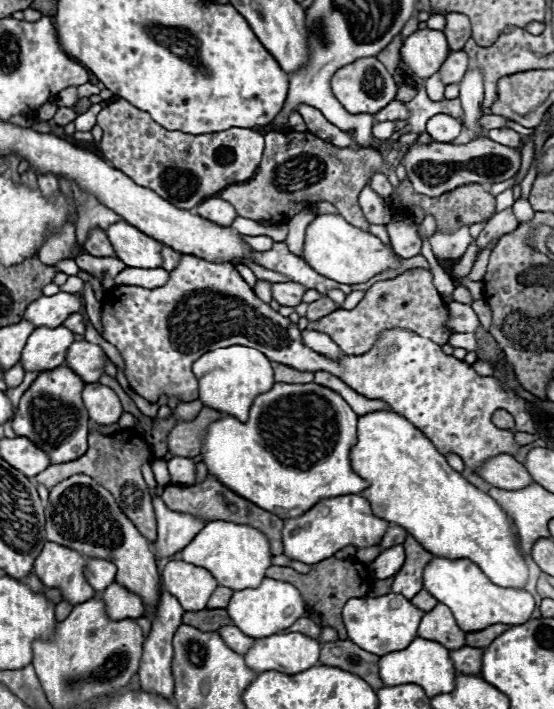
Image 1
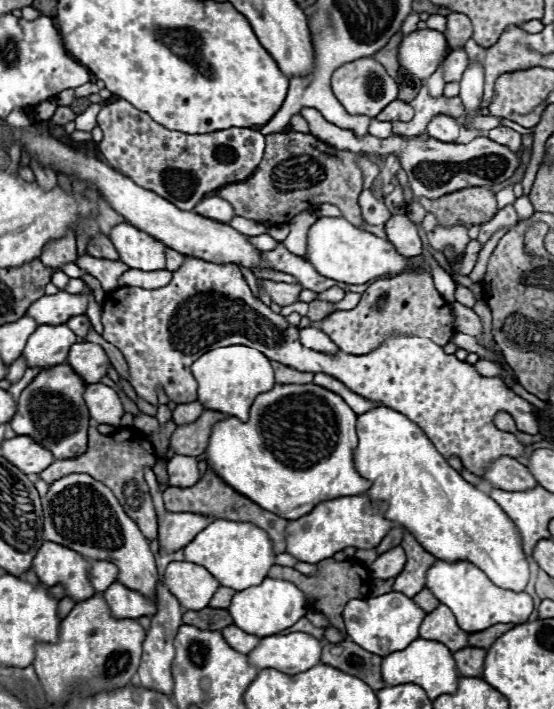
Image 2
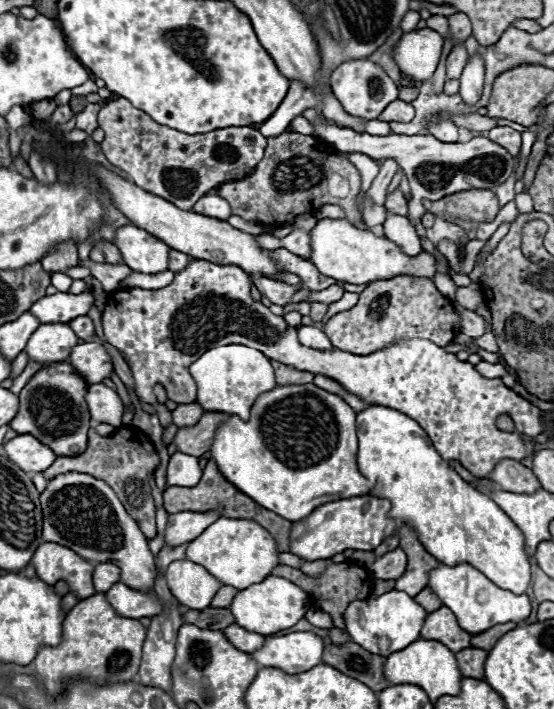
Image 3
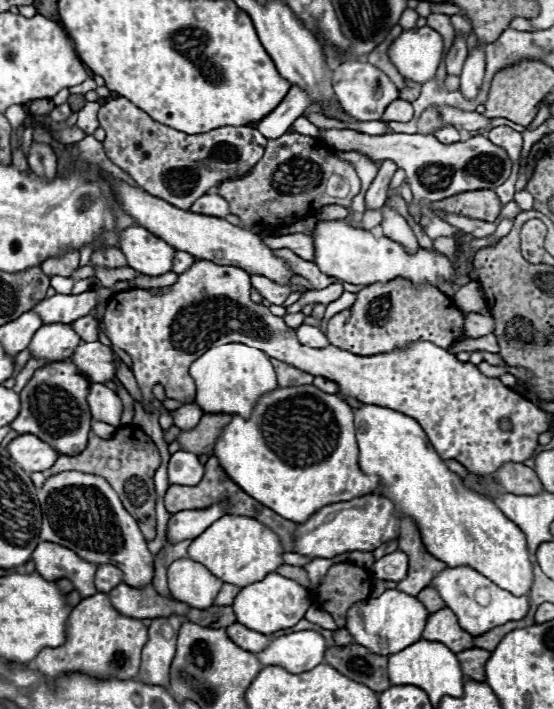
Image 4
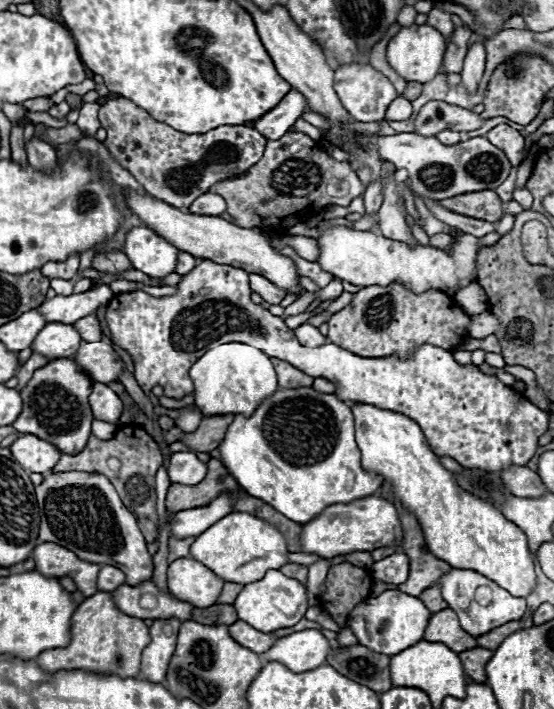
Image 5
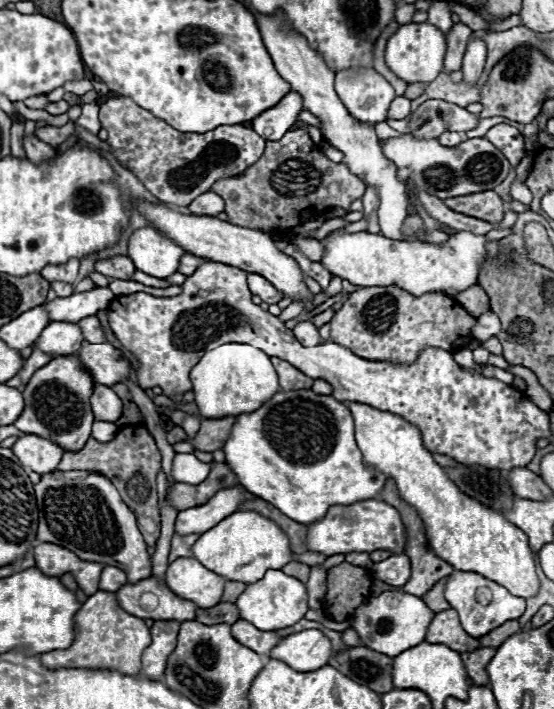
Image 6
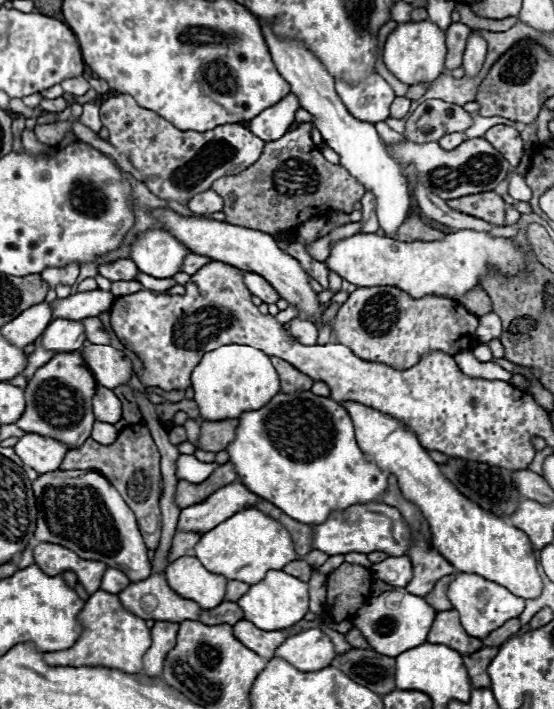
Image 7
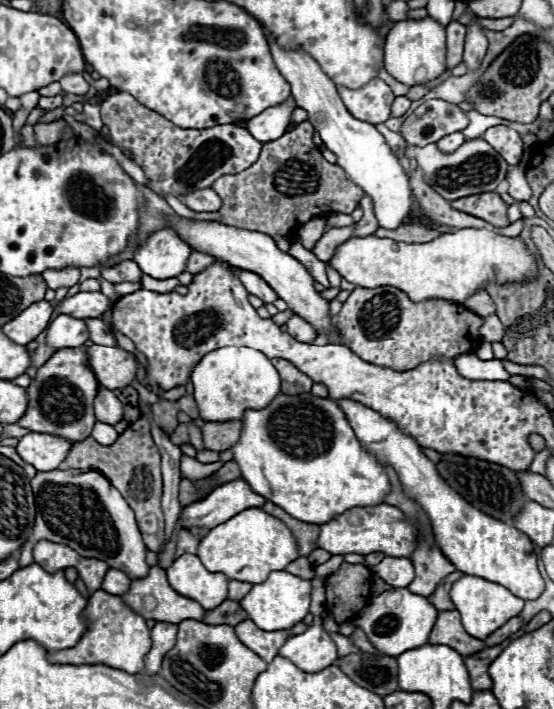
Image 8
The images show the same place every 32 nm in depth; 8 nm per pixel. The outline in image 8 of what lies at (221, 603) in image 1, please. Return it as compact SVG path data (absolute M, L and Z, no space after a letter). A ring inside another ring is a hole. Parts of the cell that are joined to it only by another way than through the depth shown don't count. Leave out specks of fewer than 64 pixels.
M230 580L230 584L228 584L228 598L230 600L242 600L250 590L252 590L252 584Z

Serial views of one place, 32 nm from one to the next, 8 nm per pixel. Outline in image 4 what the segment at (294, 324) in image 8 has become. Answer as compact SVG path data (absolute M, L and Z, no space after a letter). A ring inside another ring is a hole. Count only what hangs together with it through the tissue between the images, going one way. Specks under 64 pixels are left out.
M302 324L298 330L296 330L296 336L300 340L300 344L304 346L312 346L312 348L324 348L328 346L328 338L316 328L316 326L308 326L308 324Z

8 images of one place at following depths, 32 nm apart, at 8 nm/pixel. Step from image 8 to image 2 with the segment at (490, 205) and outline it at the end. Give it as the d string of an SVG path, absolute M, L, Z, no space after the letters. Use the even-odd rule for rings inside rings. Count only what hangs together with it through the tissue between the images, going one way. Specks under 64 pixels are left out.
M464 188L442 196L440 200L420 200L426 212L434 214L440 222L458 224L482 224L492 220L498 212L496 194L486 188Z

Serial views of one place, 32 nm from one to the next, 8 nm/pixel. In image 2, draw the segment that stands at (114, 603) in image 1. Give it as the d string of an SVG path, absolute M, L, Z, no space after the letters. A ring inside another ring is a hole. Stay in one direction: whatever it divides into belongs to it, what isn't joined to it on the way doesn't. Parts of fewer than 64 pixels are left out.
M114 582L104 592L104 598L116 618L142 618L154 616L158 612L156 600L142 596L140 592L134 592L120 582Z

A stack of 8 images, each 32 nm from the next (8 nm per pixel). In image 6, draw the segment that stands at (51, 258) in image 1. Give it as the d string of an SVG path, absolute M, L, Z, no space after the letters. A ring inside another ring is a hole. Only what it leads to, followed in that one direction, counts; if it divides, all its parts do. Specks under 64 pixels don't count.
M70 260L68 264L60 264L60 266L48 266L44 268L40 274L42 278L46 278L50 284L52 282L68 282L74 284L76 276L78 276L78 260Z

